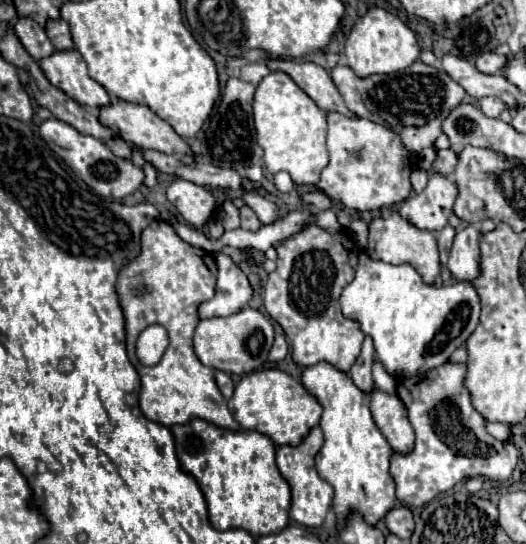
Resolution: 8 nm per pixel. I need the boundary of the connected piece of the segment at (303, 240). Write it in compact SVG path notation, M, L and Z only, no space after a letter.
M310 225L292 239L276 247L276 271L268 275L264 303L268 315L280 323L286 337L292 341L292 361L302 369L320 361L348 373L354 365L364 335L356 331L356 323L348 323L340 315L340 291L352 281L358 255L356 245L346 229L332 235Z

